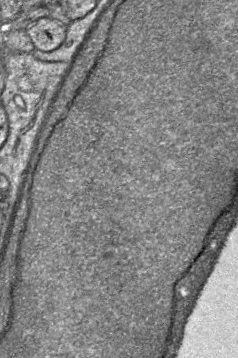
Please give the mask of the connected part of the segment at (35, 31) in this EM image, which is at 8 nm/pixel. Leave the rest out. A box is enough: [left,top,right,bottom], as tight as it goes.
[26,17,67,52]

